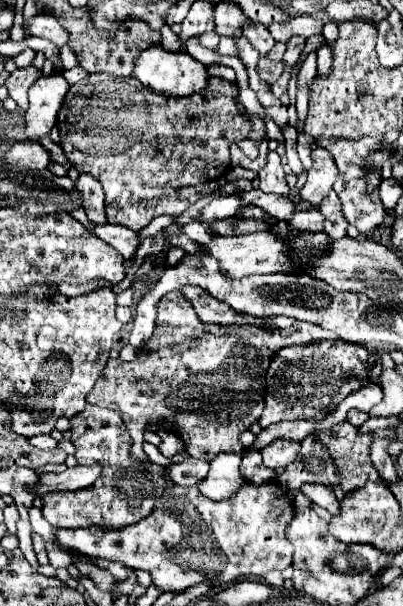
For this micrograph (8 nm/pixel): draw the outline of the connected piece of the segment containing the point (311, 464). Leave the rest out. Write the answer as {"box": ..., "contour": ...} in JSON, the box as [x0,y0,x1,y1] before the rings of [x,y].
{"box":[278,436,340,492],"contour":[[[310,436],[302,440],[302,454],[286,466],[278,484],[286,492],[294,492],[302,484],[320,484],[334,490],[340,486],[340,472],[328,454],[328,448]]]}

